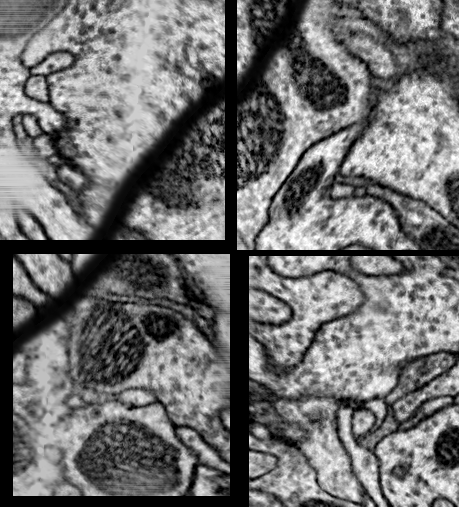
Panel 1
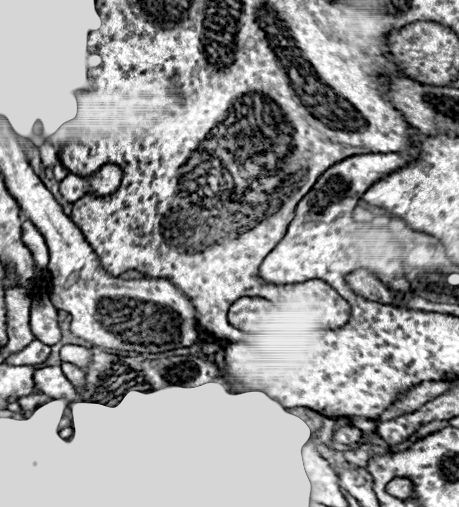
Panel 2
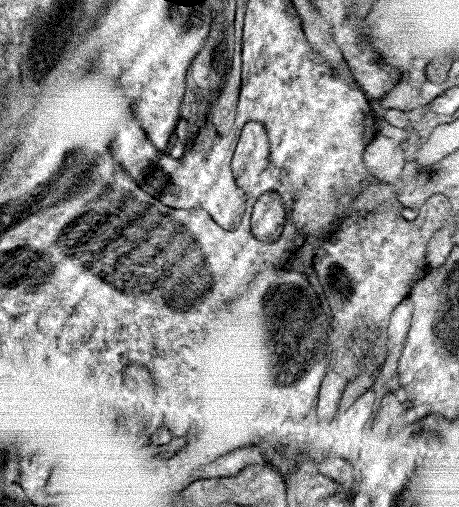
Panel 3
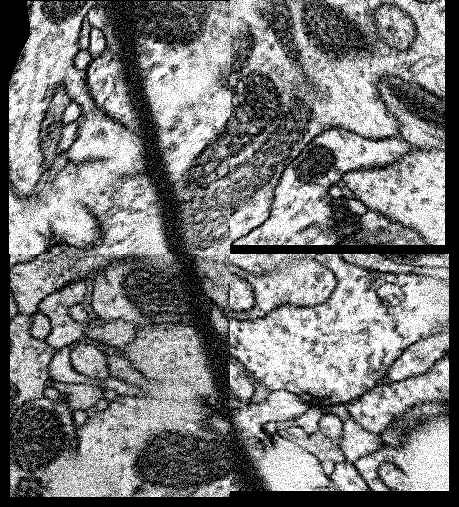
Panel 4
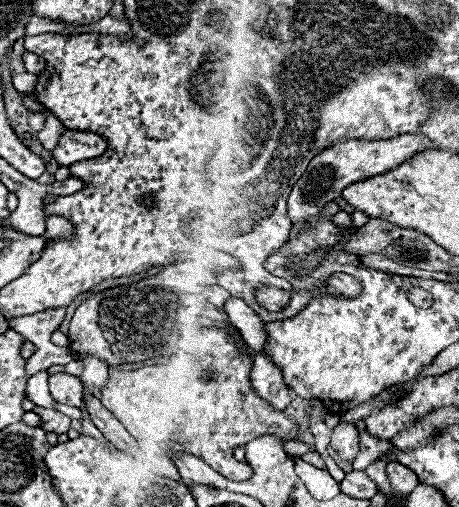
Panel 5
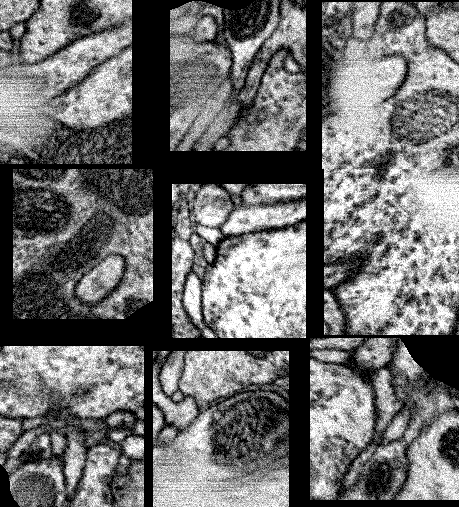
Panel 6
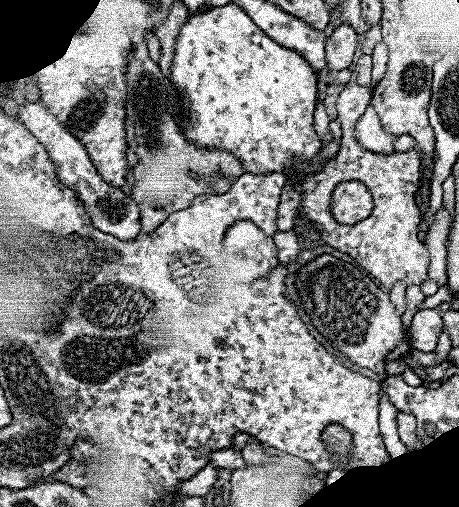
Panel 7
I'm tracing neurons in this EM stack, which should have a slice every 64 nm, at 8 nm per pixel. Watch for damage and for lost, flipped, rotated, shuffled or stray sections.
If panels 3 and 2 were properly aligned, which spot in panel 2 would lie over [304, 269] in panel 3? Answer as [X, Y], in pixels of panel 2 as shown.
[198, 343]

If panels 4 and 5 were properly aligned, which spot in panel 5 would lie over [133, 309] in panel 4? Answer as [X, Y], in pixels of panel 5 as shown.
[104, 338]

